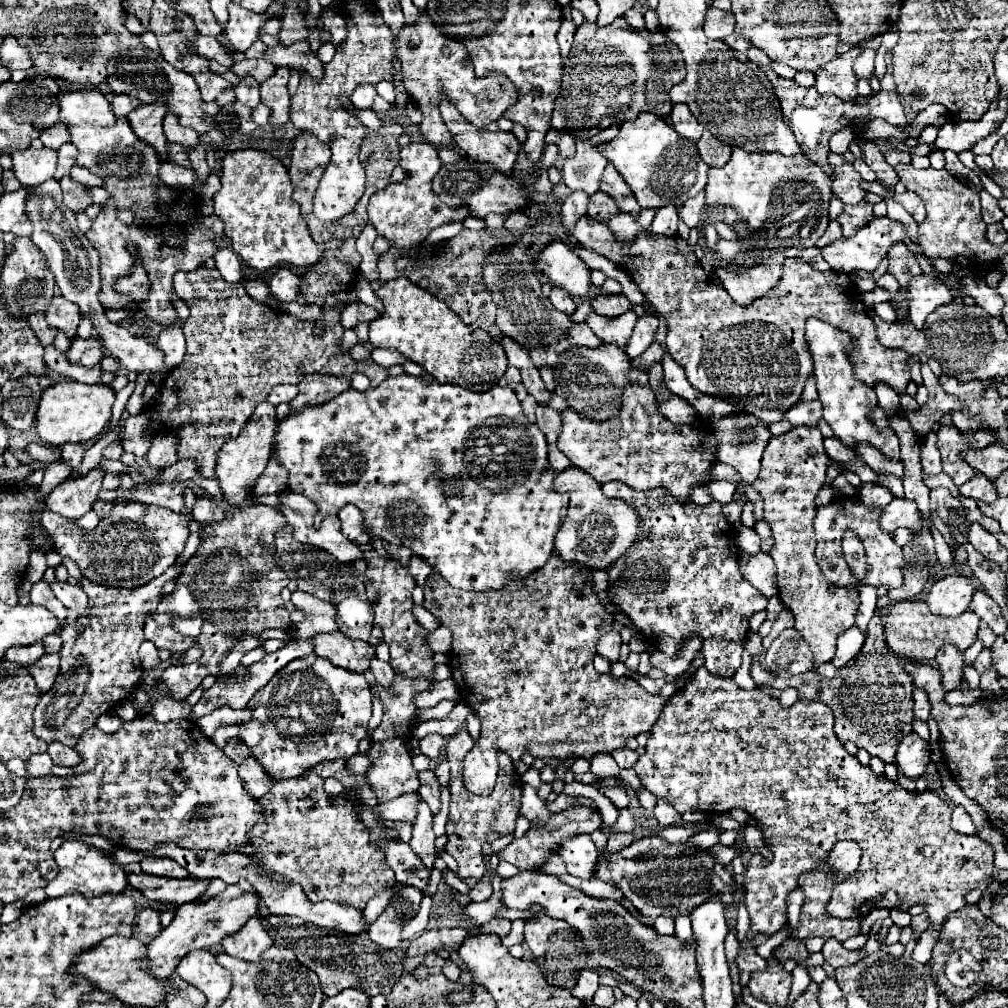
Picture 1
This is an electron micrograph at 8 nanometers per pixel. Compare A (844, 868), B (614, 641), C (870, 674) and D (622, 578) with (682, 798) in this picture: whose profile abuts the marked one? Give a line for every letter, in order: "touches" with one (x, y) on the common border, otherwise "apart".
A: touches (859, 861)
B: apart
C: touches (832, 713)
D: touches (715, 673)

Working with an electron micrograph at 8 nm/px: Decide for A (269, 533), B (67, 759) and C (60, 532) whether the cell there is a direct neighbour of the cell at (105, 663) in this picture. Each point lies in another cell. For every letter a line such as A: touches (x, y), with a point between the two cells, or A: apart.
A: touches (147, 618)
B: touches (60, 743)
C: touches (126, 587)

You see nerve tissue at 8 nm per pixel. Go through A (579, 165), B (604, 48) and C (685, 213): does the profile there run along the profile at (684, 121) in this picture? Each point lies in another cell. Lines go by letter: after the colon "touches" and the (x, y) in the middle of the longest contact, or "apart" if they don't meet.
A: apart
B: touches (669, 110)
C: apart

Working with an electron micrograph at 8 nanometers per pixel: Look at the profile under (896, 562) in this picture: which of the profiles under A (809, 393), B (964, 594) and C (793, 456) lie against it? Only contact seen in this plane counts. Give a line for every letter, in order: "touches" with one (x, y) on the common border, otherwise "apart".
A: apart
B: apart
C: touches (818, 564)

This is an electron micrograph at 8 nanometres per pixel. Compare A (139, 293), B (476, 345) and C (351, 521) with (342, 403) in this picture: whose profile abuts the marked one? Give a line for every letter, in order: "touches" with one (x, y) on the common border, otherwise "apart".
A: apart
B: touches (462, 386)
C: touches (360, 511)

